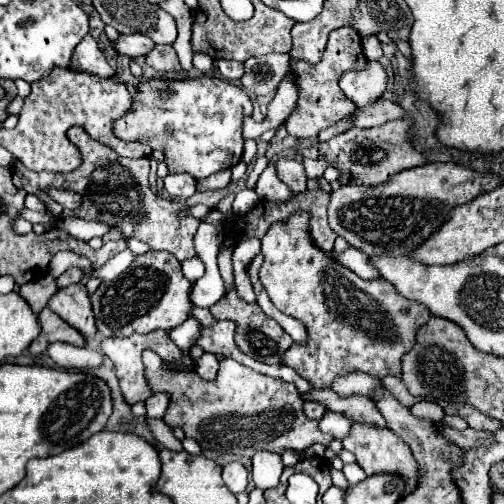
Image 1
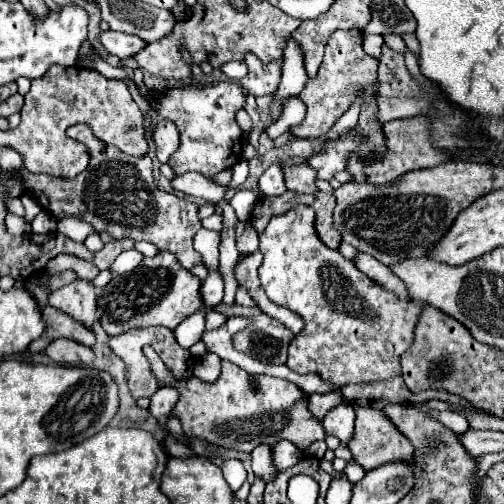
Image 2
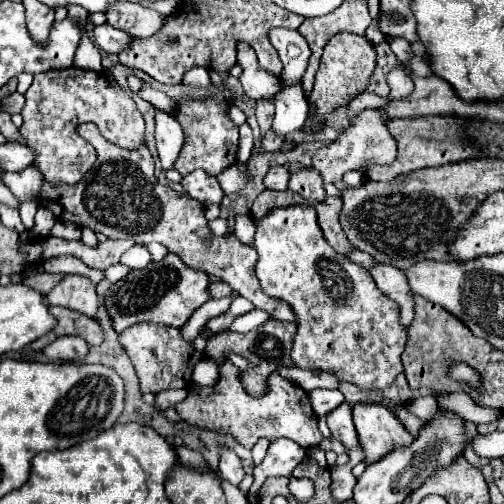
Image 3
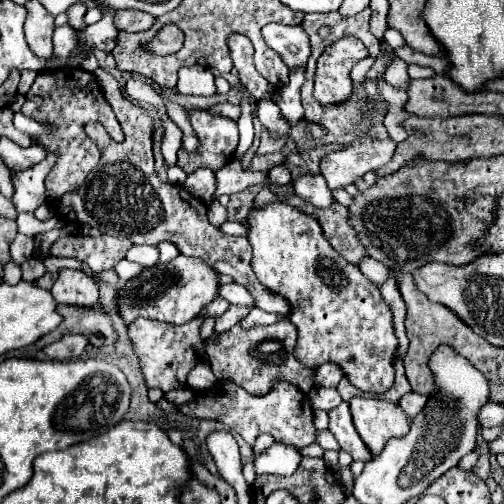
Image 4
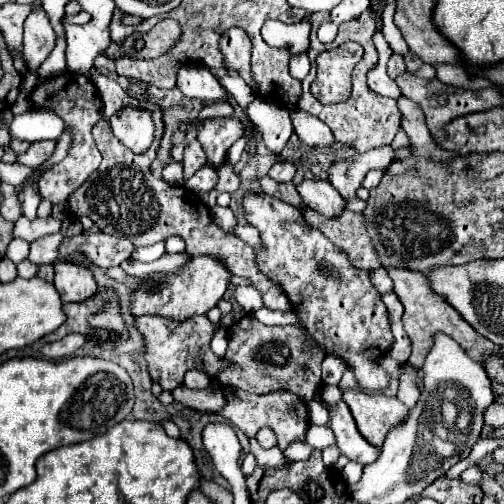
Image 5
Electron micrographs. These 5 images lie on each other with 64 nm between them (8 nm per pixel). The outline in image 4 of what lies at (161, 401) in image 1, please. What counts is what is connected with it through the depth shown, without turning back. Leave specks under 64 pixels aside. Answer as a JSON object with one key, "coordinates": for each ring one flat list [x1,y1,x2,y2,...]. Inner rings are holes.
{"coordinates":[[178,388,178,390,172,390,172,392,166,392,164,394,168,400,172,400,176,406,182,406,182,404,188,404,190,400,194,400,196,396,192,394,190,388]]}

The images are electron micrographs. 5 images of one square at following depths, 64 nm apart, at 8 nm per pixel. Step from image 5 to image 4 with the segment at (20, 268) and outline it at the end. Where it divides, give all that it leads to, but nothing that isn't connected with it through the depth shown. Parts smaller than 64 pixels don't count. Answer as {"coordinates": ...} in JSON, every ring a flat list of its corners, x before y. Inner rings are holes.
{"coordinates":[[34,257,27,259,20,268,22,271,22,279,26,281,35,281,46,272,43,261]]}

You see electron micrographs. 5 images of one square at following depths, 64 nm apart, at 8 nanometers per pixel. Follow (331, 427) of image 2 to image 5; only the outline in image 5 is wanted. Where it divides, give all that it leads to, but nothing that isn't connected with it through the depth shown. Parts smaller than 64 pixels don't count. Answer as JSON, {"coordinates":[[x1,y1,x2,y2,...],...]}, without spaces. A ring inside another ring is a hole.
{"coordinates":[[340,400,340,404,334,404,328,410,330,410,330,426,336,434,336,444,338,444,340,452,348,460,354,460,362,466,374,462,380,454,380,448,368,444,368,440,364,440,364,436,358,432,358,426,356,426,346,402]]}

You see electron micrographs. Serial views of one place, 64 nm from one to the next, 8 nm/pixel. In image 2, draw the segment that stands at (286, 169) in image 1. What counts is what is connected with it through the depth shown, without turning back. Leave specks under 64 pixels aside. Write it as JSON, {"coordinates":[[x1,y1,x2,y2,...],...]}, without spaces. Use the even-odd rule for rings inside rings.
{"coordinates":[[302,162,302,164,284,164,284,178,286,178,286,188,296,192,296,194,316,194,316,172]]}

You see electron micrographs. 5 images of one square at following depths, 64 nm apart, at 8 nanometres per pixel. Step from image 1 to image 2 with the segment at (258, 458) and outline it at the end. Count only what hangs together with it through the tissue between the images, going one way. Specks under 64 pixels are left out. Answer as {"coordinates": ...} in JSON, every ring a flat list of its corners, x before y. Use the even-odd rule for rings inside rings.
{"coordinates":[[260,444,252,450,252,470,256,476,262,476,266,482,276,476,276,470,270,460,270,448,266,444]]}

